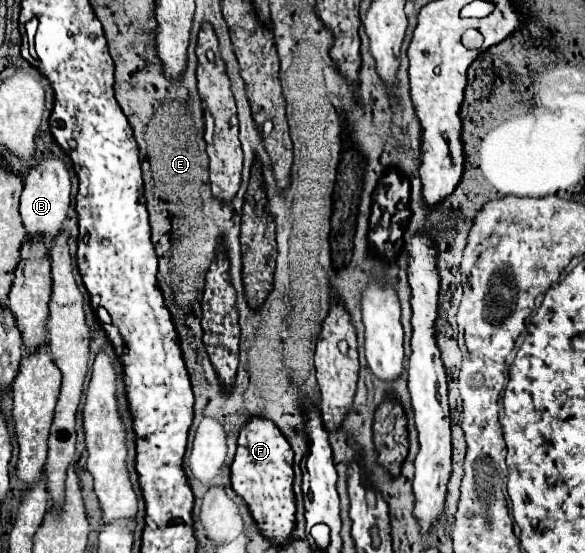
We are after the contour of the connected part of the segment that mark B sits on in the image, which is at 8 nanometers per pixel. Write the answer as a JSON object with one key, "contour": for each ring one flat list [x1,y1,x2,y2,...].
{"contour":[[47,155,33,165,23,181,23,193,21,193,21,219,29,235,43,235,47,243,53,241,53,237,59,233,67,219,67,209,69,209,69,191,71,191,71,181,69,181,69,169,61,157]]}

